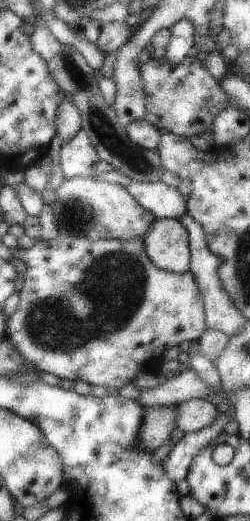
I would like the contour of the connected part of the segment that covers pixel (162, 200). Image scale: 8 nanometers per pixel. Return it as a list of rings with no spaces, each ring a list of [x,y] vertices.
[[[118,170],[102,174],[104,181],[122,186],[135,200],[156,219],[178,219],[187,214],[186,200],[172,186],[159,182],[136,182]]]

